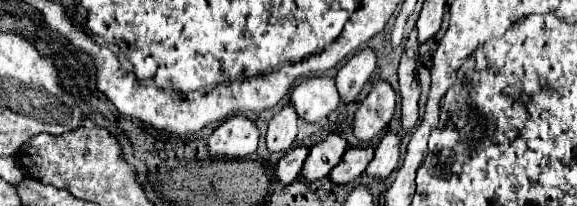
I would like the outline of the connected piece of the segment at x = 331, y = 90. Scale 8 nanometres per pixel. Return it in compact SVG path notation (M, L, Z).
M320 76L320 78L302 80L294 88L290 96L290 104L294 106L302 122L308 122L308 124L320 122L340 104L334 78Z

